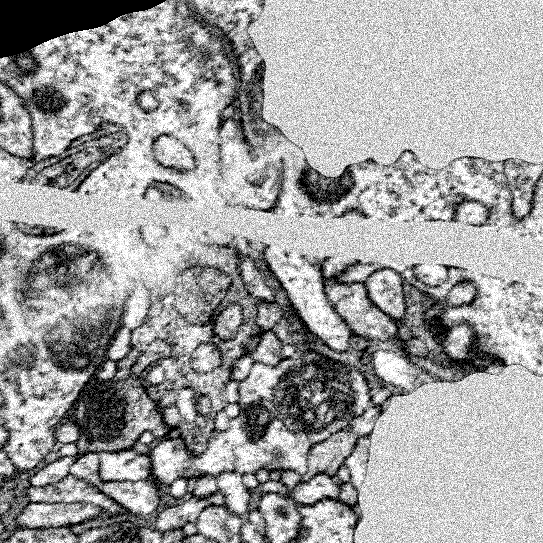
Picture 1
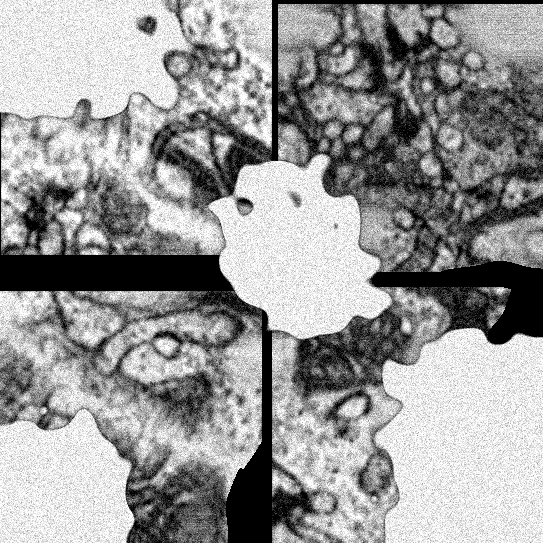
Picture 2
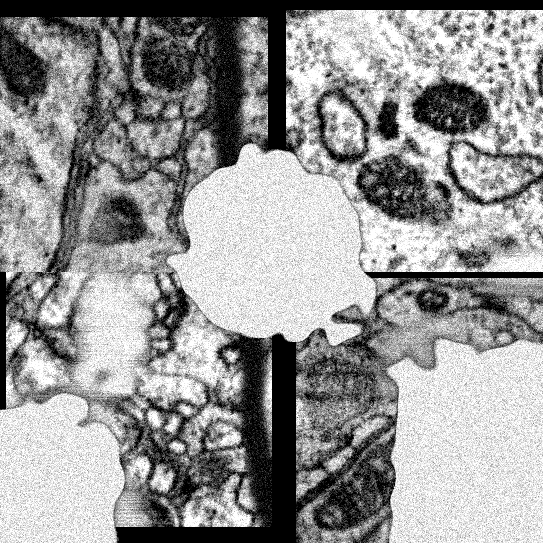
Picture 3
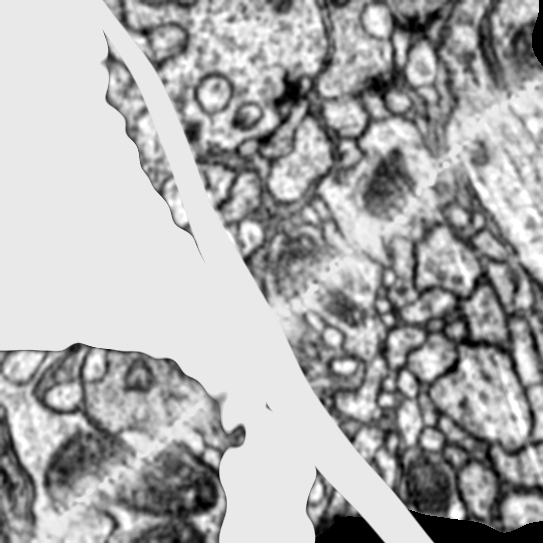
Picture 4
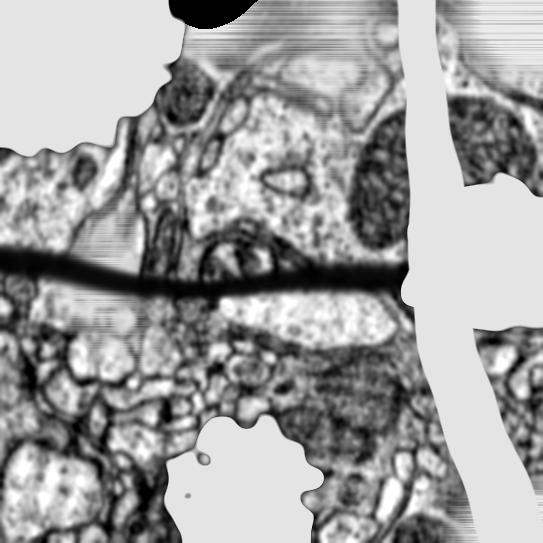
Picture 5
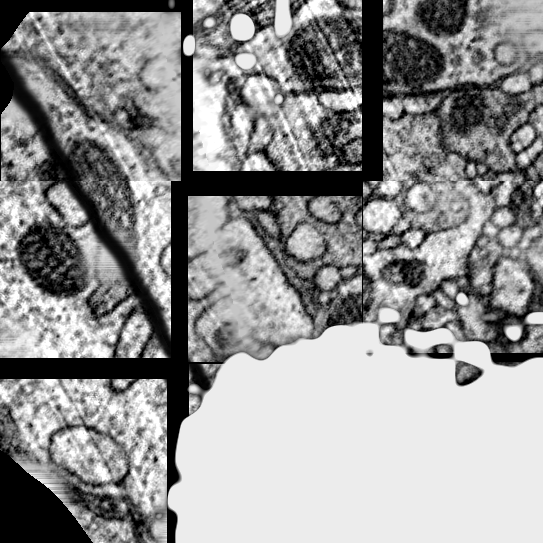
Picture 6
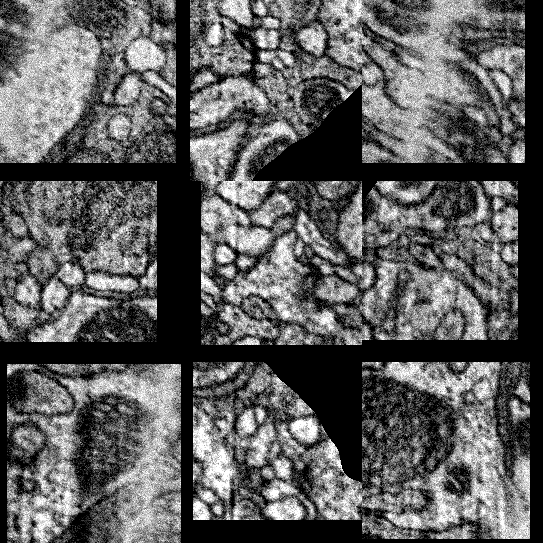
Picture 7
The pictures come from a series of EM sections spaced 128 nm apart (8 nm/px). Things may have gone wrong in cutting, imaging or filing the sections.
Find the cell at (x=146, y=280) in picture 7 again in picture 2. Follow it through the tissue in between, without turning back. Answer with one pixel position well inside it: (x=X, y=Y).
(x=517, y=192)

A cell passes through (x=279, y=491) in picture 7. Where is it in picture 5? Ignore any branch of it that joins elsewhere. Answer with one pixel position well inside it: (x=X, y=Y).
(x=42, y=371)

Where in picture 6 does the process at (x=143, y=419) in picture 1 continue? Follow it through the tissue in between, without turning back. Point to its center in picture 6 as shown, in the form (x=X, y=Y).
(x=479, y=122)

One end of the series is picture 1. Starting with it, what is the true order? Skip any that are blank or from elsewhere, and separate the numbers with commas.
1, 4, 6, 3, 2, 5, 7

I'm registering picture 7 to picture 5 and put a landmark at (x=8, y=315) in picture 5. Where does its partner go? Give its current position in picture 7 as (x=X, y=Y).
(x=274, y=437)

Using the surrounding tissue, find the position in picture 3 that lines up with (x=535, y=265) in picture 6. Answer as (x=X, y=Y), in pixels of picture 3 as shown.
(x=120, y=408)

